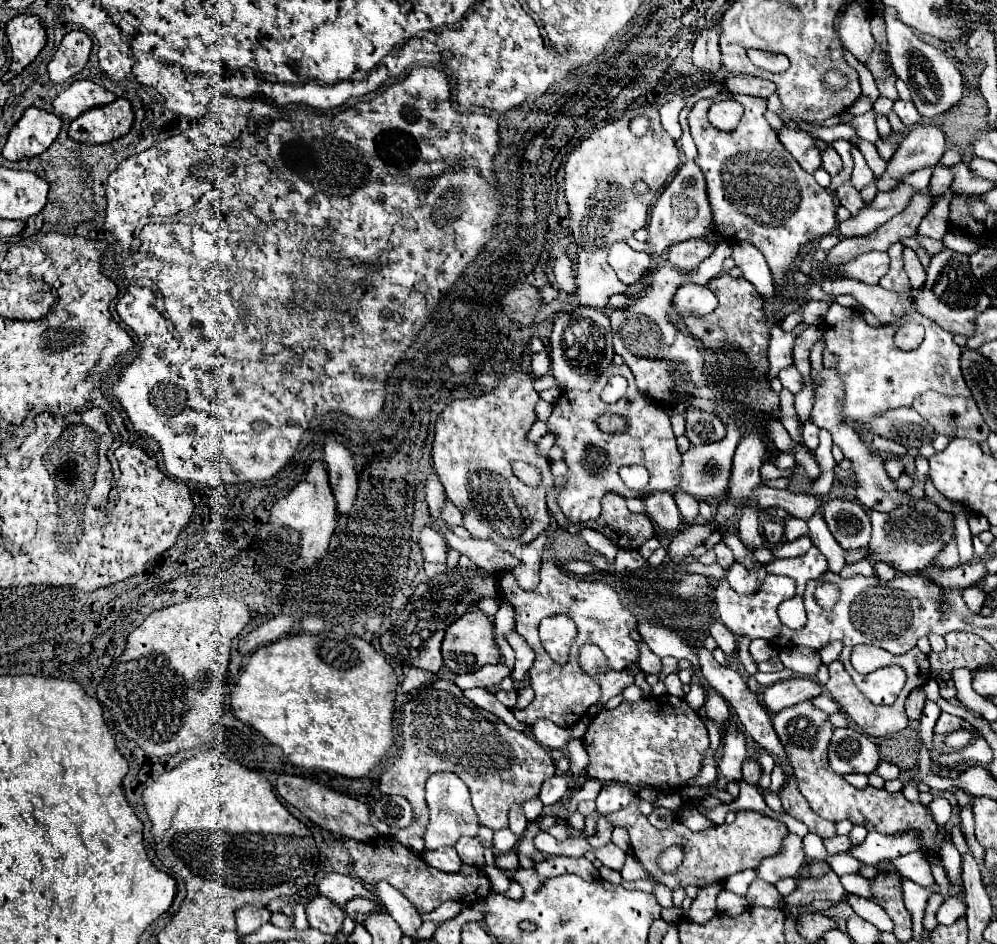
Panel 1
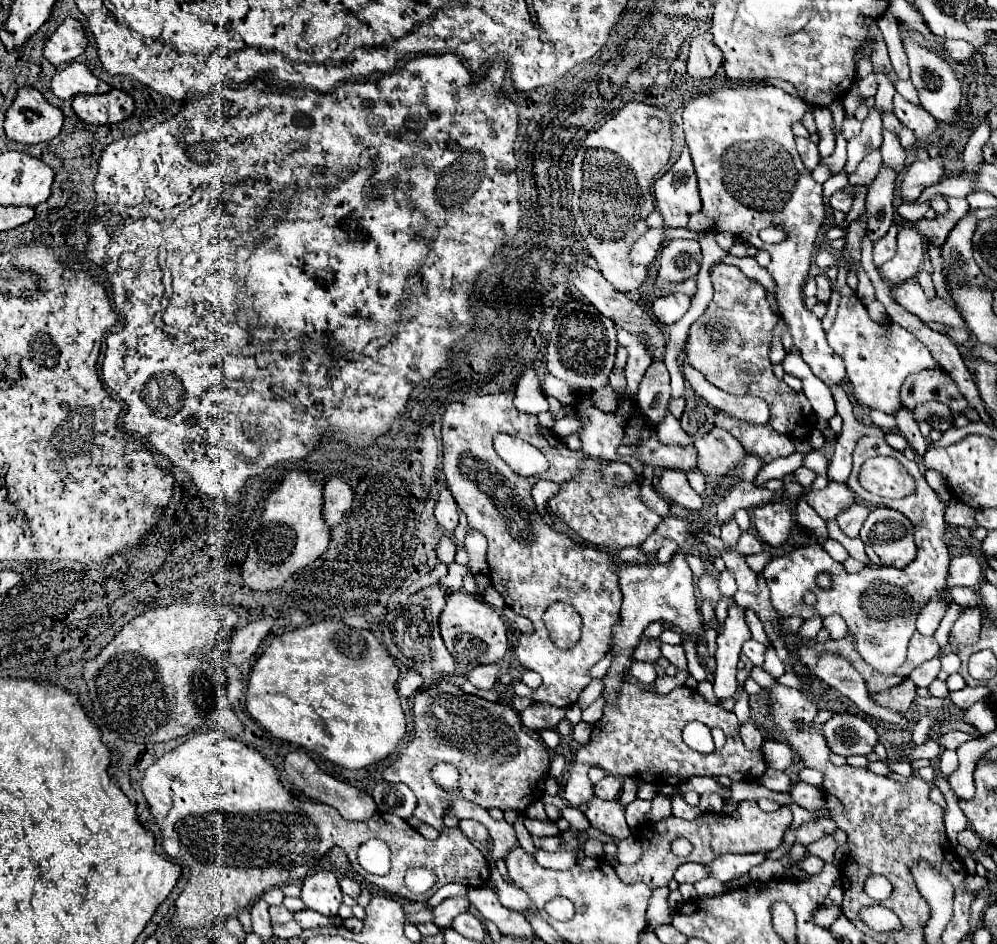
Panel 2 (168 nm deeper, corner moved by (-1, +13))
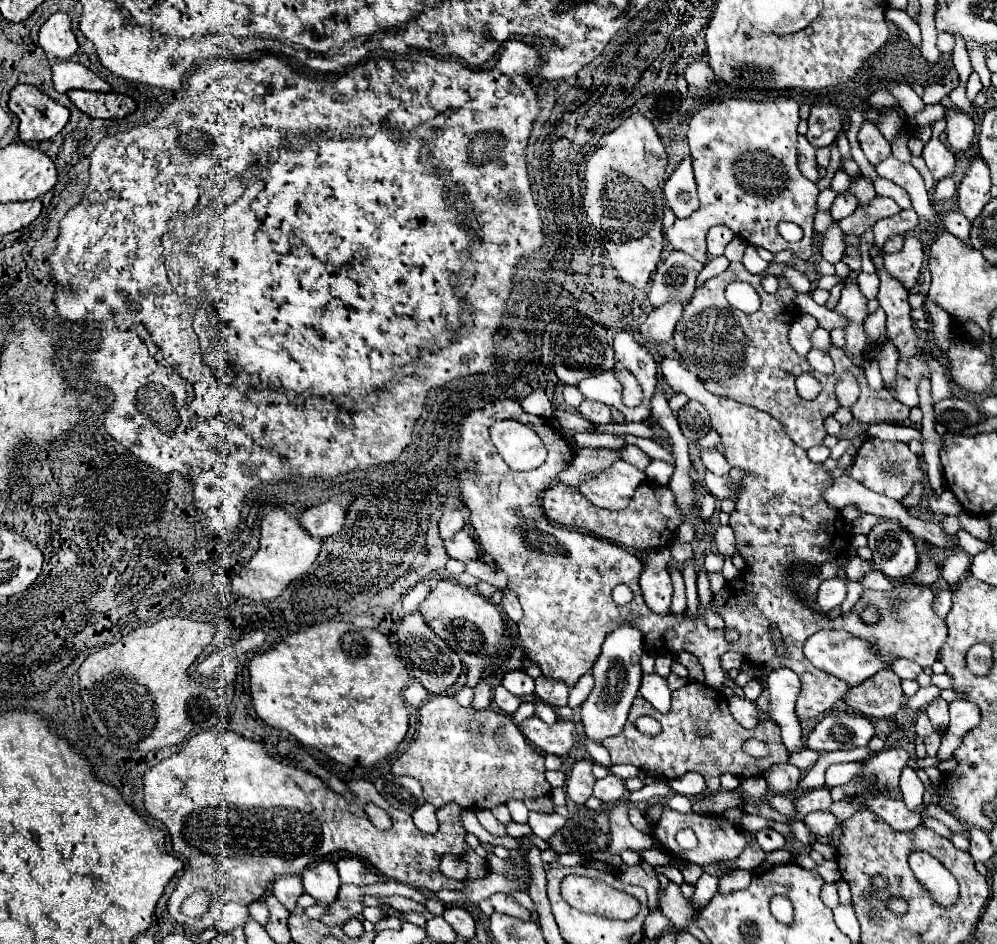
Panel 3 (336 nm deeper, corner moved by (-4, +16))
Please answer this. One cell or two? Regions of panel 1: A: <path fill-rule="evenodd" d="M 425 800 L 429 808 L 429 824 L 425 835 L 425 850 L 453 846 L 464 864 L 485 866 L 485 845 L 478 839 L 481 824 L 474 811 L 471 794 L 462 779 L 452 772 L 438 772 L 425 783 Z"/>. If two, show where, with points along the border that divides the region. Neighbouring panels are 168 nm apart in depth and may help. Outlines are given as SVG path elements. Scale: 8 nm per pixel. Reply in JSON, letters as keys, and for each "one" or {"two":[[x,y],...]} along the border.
{"A":{"two":[[476,837],[463,836],[453,846]]}}

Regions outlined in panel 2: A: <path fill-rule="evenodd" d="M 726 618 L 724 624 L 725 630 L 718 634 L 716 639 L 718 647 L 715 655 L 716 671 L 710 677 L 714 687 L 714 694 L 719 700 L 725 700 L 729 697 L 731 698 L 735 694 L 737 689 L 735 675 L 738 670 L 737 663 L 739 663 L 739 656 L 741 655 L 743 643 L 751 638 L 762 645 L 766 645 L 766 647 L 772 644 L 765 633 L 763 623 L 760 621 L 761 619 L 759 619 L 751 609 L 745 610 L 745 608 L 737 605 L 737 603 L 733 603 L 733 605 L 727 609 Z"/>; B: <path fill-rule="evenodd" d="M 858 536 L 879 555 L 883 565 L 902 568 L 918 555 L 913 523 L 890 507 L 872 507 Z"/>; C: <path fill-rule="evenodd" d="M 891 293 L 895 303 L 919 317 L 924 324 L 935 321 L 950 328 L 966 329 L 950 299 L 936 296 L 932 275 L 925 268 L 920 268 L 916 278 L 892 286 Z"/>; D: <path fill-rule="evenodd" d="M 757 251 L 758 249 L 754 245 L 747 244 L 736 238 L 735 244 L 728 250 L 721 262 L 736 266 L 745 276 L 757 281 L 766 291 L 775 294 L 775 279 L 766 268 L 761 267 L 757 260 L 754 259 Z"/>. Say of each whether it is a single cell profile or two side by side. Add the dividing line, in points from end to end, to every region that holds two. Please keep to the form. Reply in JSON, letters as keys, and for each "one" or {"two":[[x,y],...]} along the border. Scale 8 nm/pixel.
{"A":{"two":[[745,610],[744,618],[751,637]]},"B":"one","C":{"two":[[916,278],[918,284],[928,297],[936,296]]},"D":{"two":[[727,253],[739,257],[751,256],[753,258]]}}

